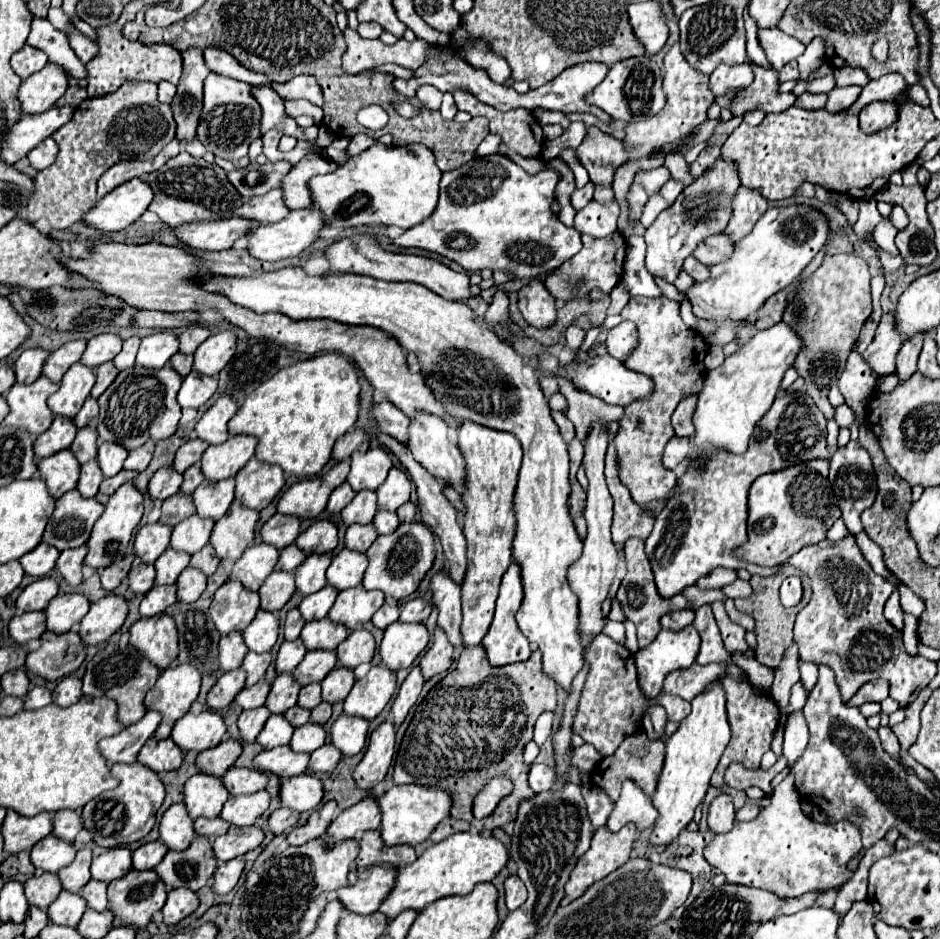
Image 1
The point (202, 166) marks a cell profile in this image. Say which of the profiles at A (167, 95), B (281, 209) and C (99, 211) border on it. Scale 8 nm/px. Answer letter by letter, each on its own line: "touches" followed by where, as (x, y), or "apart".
A: apart
B: touches (240, 207)
C: touches (151, 189)

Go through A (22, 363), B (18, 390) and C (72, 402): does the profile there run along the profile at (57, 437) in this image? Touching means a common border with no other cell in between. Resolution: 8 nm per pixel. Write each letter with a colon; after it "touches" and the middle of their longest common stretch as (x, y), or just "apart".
A: apart
B: touches (46, 429)
C: touches (64, 416)

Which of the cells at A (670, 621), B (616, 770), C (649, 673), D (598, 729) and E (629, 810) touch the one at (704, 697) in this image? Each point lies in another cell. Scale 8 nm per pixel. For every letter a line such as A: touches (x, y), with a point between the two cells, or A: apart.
A: apart
B: touches (661, 768)
C: apart
D: touches (688, 713)
E: touches (656, 810)

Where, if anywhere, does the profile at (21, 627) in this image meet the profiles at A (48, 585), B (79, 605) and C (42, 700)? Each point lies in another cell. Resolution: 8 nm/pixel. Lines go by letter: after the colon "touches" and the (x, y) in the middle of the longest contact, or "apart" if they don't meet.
A: touches (29, 611)
B: touches (44, 620)
C: apart

